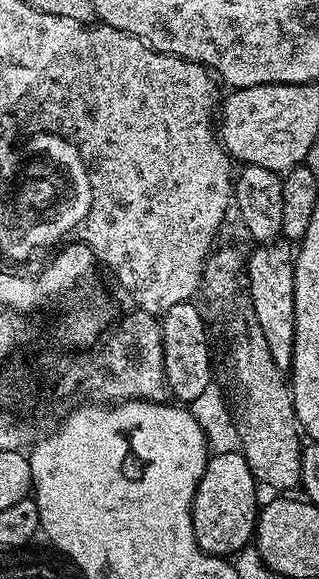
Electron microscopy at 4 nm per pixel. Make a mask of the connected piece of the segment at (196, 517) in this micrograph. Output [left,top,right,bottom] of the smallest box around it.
[192,451,258,559]

